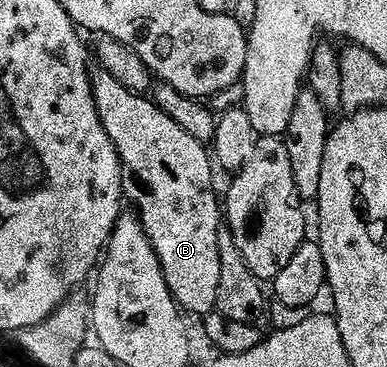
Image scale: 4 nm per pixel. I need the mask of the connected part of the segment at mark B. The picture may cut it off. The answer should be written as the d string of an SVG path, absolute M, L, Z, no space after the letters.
M97 69L92 72L95 109L107 137L115 145L121 158L125 199L133 202L143 229L155 249L165 274L169 291L177 306L190 316L204 317L214 314L219 297L219 232L223 230L223 207L219 195L213 192L215 163L206 144L199 142L187 129L183 129L152 98L129 91L111 73Z

